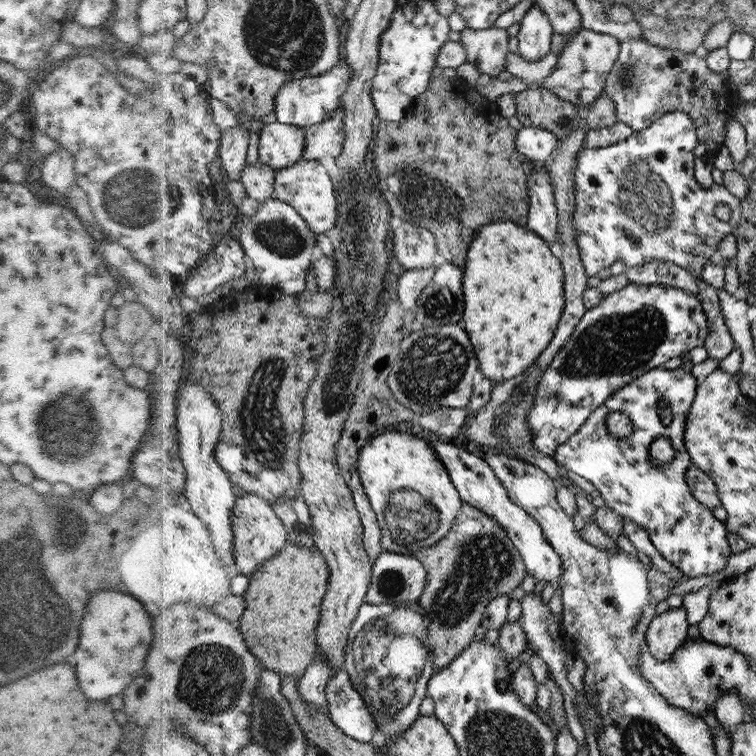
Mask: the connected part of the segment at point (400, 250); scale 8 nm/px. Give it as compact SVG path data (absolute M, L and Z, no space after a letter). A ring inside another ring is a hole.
M405 222L394 233L394 254L407 270L432 266L437 252L437 237L432 231Z

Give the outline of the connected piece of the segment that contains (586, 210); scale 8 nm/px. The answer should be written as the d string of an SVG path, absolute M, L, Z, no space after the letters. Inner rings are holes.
M675 111L661 118L658 118L653 124L645 130L632 133L626 140L617 142L617 144L608 145L604 148L585 148L580 152L577 159L578 167L574 172L574 197L576 197L576 206L574 206L573 224L576 230L576 241L578 241L578 249L580 249L580 259L582 266L588 276L598 274L604 268L610 268L614 262L624 262L626 266L640 266L650 262L650 260L666 260L686 268L692 273L694 278L702 279L702 268L711 260L717 261L718 244L724 240L728 234L733 234L734 230L741 221L741 200L734 196L733 193L725 187L723 183L712 182L710 185L702 185L696 177L696 149L698 145L696 123L692 118L688 117L684 112ZM718 204L726 204L730 207L731 216L728 222L718 220L714 215L714 208Z

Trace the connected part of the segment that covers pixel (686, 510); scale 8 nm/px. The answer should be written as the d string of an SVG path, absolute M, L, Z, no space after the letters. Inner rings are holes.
M663 366L654 368L626 384L612 398L606 399L606 402L586 419L584 426L576 435L557 448L553 458L566 470L572 470L592 482L596 487L596 494L604 499L606 507L611 508L618 516L628 518L642 526L664 559L672 563L687 578L721 572L734 552L728 541L730 532L725 521L716 519L711 508L696 500L688 483L688 470L693 465L693 459L685 444L685 430L686 420L696 396L696 376L680 367L676 370L667 370ZM612 412L624 412L632 420L634 430L628 437L614 437L608 431L606 416ZM657 438L667 438L675 452L674 459L662 467L656 467L650 461L650 451L647 450Z

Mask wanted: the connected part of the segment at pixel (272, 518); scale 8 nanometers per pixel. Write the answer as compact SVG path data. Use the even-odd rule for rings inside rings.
M247 493L237 499L236 508L234 508L236 571L250 578L268 560L274 559L274 556L280 554L282 548L288 544L288 530L286 530L284 522L278 518L273 504L266 500L266 497L256 493Z

